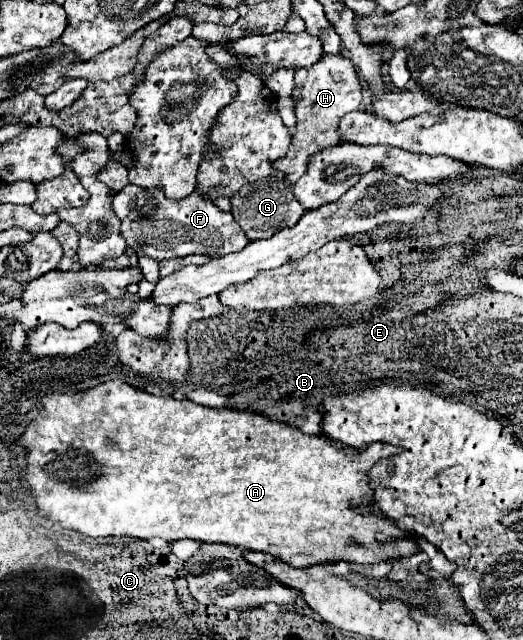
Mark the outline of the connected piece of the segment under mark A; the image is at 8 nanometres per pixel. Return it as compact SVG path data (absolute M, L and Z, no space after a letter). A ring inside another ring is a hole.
M110 380L104 384L98 384L90 390L84 392L74 392L74 394L46 394L42 396L42 406L44 410L36 420L32 420L26 430L22 432L18 444L26 448L26 470L24 470L24 480L30 486L30 496L36 500L38 514L42 518L48 518L52 522L58 522L60 526L68 530L76 530L84 536L90 538L100 538L100 536L132 536L140 540L150 540L150 538L162 538L166 542L172 540L182 540L190 538L196 542L218 542L218 544L232 544L240 546L244 550L254 550L254 552L266 552L274 556L280 562L290 564L292 568L302 568L302 566L312 566L320 562L358 562L358 564L374 564L380 560L390 560L390 558L402 558L410 556L416 552L416 540L410 538L406 532L398 530L392 522L380 518L370 510L372 500L370 500L370 488L368 488L368 476L366 470L372 468L382 458L392 456L392 446L388 444L372 444L366 452L354 452L350 448L340 448L336 442L326 440L324 436L308 436L302 434L298 428L288 426L284 422L274 422L270 418L250 414L250 412L238 412L232 408L206 408L200 404L194 404L190 400L176 400L172 396L152 396L144 390L132 388L124 380ZM356 508L366 510L366 514L358 514ZM384 532L388 536L394 536L394 542L380 544L376 540L376 534Z

